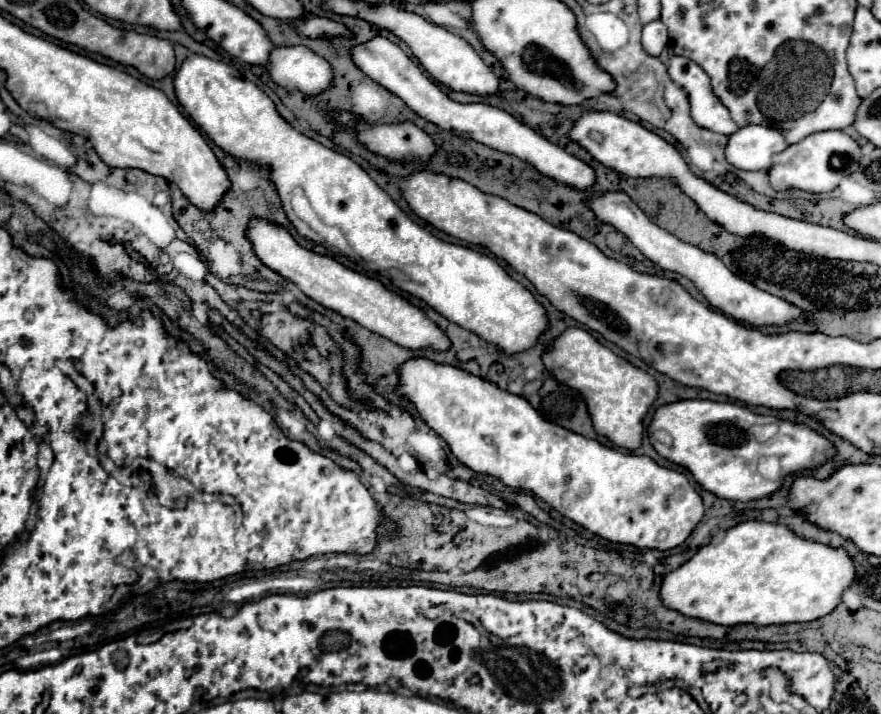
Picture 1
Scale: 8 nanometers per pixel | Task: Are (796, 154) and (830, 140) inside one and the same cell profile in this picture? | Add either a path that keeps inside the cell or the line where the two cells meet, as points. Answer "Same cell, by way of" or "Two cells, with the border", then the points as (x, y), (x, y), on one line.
Same cell, by way of (813, 150)

